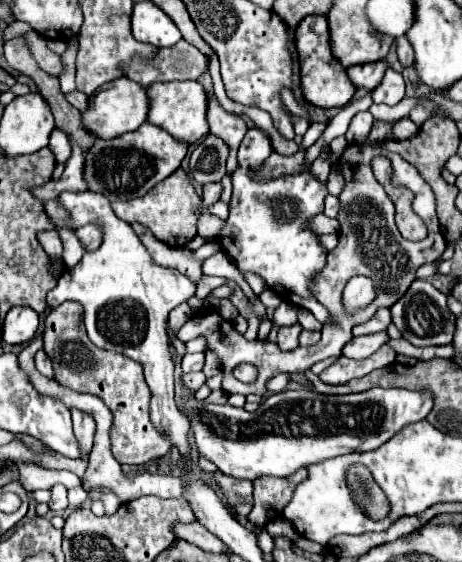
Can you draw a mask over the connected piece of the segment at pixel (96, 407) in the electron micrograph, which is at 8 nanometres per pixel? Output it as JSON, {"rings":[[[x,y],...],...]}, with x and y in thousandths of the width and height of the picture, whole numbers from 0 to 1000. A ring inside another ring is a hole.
{"rings":[[[82,594],[78,601],[69,601],[69,609],[61,609],[61,616],[39,630],[43,637],[43,651],[48,658],[65,669],[69,683],[78,687],[78,694],[87,701],[100,701],[100,705],[113,705],[113,708],[126,708],[126,712],[139,712],[143,722],[160,722],[160,726],[173,726],[182,733],[195,733],[208,747],[208,779],[203,779],[203,797],[190,811],[190,833],[186,833],[186,843],[182,843],[182,854],[177,854],[177,868],[182,872],[208,872],[208,868],[234,868],[242,872],[260,893],[277,893],[286,886],[299,886],[299,883],[316,883],[316,879],[329,879],[329,883],[342,883],[342,886],[390,886],[394,883],[394,854],[385,847],[372,847],[372,843],[294,843],[294,847],[273,847],[264,840],[264,829],[260,822],[242,811],[242,801],[238,801],[238,762],[242,762],[242,733],[225,722],[225,715],[208,705],[195,705],[195,701],[165,701],[156,698],[152,690],[139,690],[134,683],[126,683],[121,676],[108,676],[100,669],[91,669],[78,651],[74,651],[74,630],[91,619],[91,594]]]}

